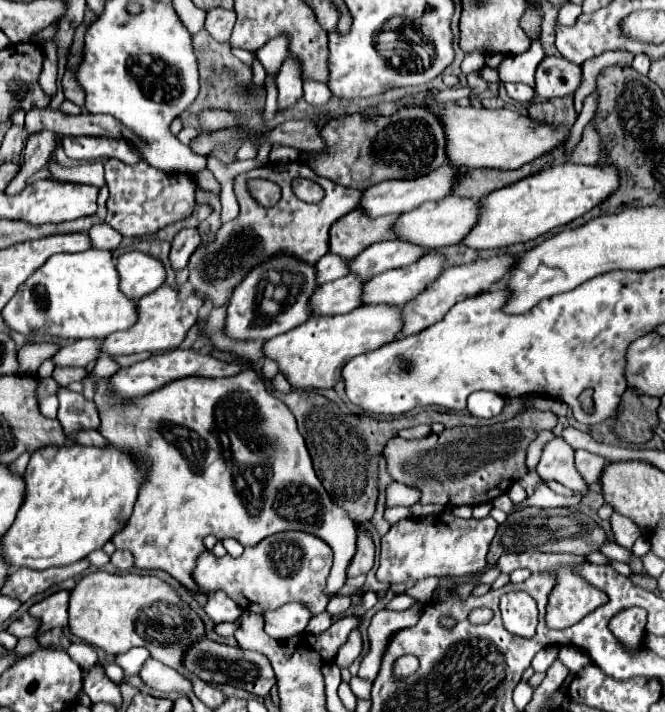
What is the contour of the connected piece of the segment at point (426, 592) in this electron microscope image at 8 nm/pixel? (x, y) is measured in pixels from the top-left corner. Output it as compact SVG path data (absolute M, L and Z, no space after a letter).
M428 577L428 579L422 579L420 583L416 583L414 587L410 587L406 593L416 597L418 601L422 603L428 603L430 601L430 595L434 593L434 589L438 589L442 585L442 579L440 577Z

